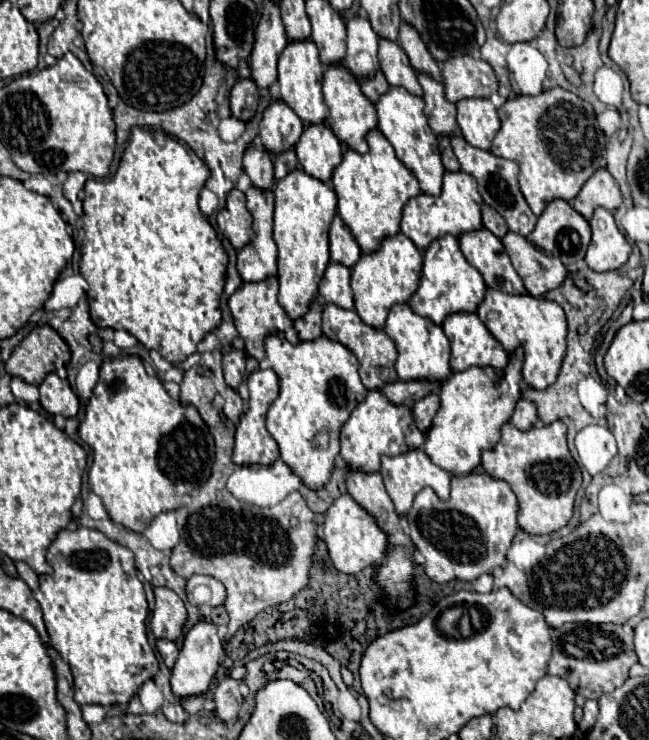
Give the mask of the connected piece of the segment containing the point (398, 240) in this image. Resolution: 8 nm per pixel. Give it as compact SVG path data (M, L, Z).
M400 232L396 236L388 236L380 242L378 250L370 254L362 254L360 260L352 266L352 292L354 292L354 310L358 316L374 326L382 328L386 322L386 316L390 312L390 306L408 302L414 294L414 288L418 288L418 276L422 270L422 254L414 246L414 242L408 236L402 236Z

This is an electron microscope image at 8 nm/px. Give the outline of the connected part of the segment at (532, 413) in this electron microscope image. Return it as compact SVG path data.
M526 398L518 400L516 410L514 410L514 414L512 414L510 420L512 420L512 424L516 428L522 428L522 430L530 428L538 420L538 416L536 416L536 404L530 402L530 400L526 400Z

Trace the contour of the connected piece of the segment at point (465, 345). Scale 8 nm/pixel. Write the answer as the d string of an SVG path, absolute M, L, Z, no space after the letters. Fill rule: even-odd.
M454 312L446 316L442 328L452 344L452 372L470 366L494 366L498 370L506 366L508 352L474 312Z

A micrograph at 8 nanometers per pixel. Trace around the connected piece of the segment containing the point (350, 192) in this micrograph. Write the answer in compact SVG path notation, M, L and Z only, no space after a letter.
M378 128L366 134L368 152L358 154L354 148L346 148L342 162L332 172L332 188L338 196L338 214L352 230L362 252L370 252L386 232L400 230L402 206L410 196L418 196L420 186L416 176L396 158L392 144L382 136Z

